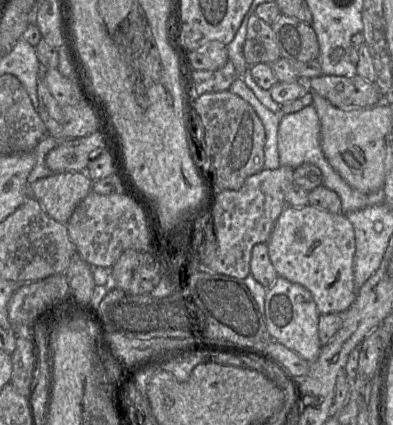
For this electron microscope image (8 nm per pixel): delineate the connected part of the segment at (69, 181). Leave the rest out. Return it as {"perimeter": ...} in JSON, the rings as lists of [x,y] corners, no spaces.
{"perimeter":[[[85,171],[54,172],[32,183],[30,195],[51,218],[67,223],[78,204],[92,190],[92,183]]]}

